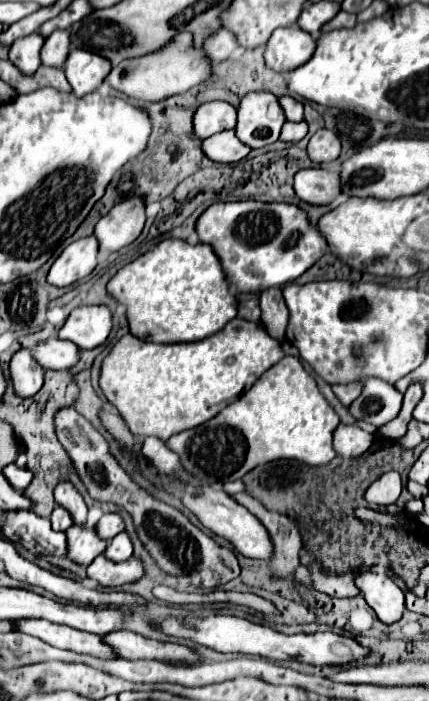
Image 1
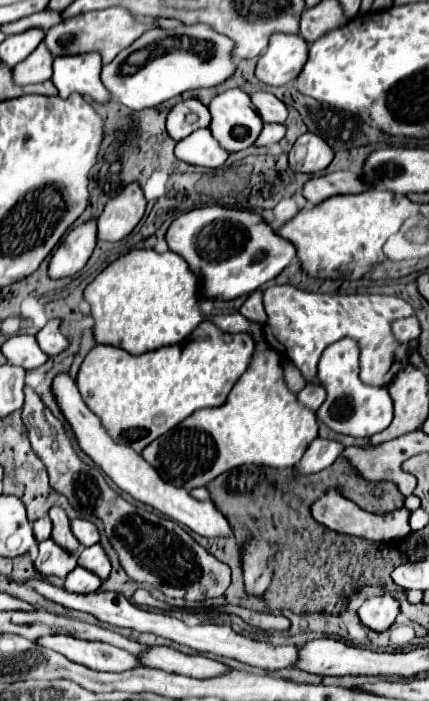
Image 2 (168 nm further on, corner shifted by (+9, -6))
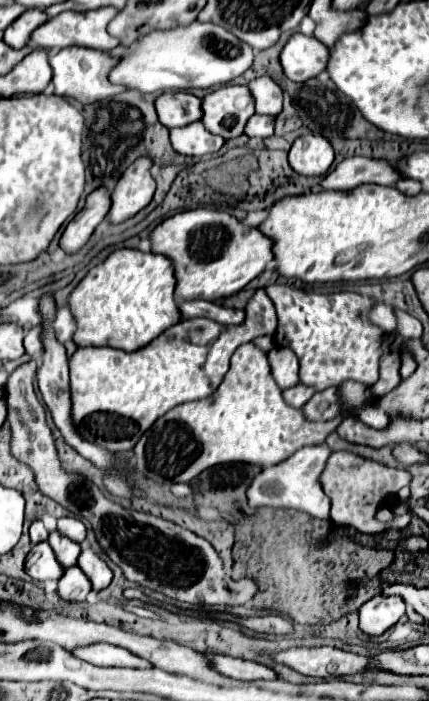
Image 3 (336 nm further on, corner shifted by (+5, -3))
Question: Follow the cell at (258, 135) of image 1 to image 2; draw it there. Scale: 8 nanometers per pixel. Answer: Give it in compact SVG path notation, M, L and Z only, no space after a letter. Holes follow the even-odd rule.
M227 89L217 95L211 105L211 133L229 153L255 145L263 121L259 119L251 97L241 89Z

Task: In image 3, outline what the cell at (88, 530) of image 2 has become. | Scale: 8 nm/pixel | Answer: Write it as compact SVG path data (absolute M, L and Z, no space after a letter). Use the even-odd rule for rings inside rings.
M59 518L57 520L57 532L71 538L73 542L85 540L85 526L79 518Z

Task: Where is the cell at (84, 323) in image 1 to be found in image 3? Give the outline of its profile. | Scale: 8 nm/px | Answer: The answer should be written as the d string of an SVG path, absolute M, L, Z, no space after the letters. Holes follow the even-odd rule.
M31 328L31 330L25 332L25 338L23 338L25 354L29 354L29 356L39 356L39 354L43 352L43 346L41 346L41 340L39 340L39 334L41 334L39 328Z

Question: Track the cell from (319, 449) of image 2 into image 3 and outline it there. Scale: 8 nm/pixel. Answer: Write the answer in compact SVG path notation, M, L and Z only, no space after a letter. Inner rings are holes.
M319 444L319 446L305 446L301 450L297 450L293 456L289 456L287 460L283 460L281 464L269 466L265 470L261 470L251 486L247 488L247 498L249 498L249 506L257 508L257 506L273 506L273 508L293 508L293 510L301 510L311 514L313 518L319 520L329 520L329 500L321 490L319 484L319 474L327 462L327 456L331 454L327 444Z

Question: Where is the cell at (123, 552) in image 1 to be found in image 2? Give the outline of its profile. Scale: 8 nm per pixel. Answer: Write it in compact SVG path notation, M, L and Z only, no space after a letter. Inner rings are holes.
M97 543L97 545L91 545L91 547L85 547L79 555L79 565L93 571L95 575L99 575L103 581L109 577L111 573L111 563L109 563L109 557L105 553L105 549Z

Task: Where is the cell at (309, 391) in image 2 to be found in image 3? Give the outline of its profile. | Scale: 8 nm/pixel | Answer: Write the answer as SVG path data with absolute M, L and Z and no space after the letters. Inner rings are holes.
M295 384L295 386L287 388L287 390L283 390L283 398L285 398L285 402L287 402L289 406L301 408L301 406L311 398L313 392L315 392L315 390L309 388L309 386L305 386L305 384Z

